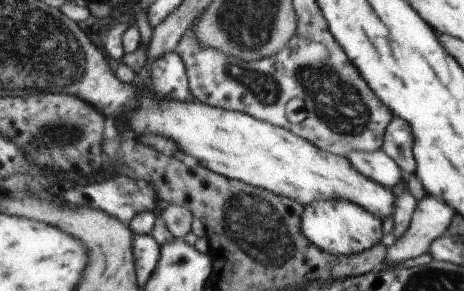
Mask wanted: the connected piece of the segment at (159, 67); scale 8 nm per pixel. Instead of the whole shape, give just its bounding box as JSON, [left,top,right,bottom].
[150,51,194,99]

